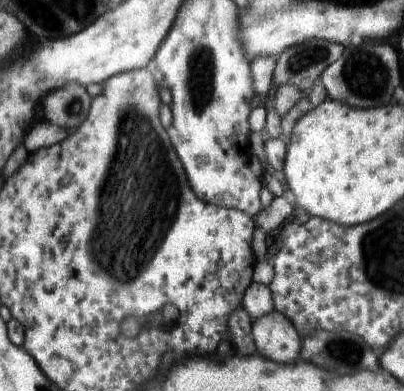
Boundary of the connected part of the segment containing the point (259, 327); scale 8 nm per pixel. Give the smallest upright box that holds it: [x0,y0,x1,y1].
[252,309,301,362]

